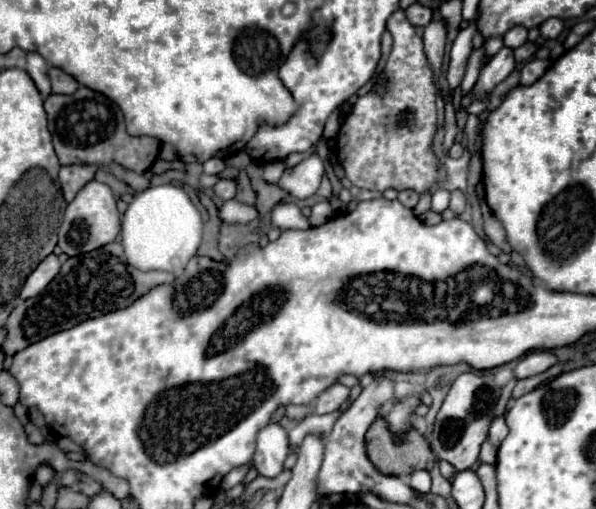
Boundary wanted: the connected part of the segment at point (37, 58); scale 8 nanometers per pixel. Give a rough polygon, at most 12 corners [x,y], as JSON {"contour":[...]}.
{"contour":[[27,53],[27,73],[43,97],[51,95],[49,63]]}

